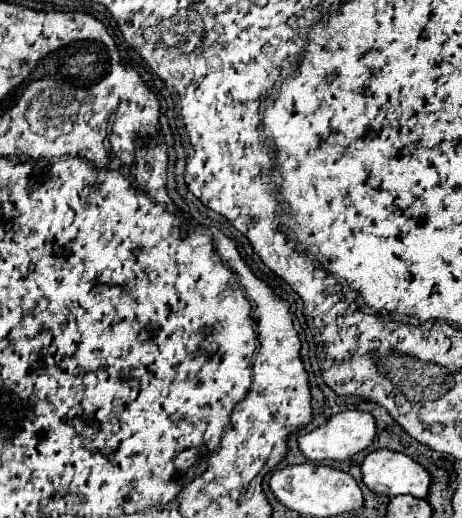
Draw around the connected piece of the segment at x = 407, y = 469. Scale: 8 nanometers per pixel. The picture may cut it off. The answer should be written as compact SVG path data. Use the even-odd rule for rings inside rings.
M376 450L364 458L362 482L374 494L388 498L400 494L428 498L430 492L430 474L412 458L392 450Z

